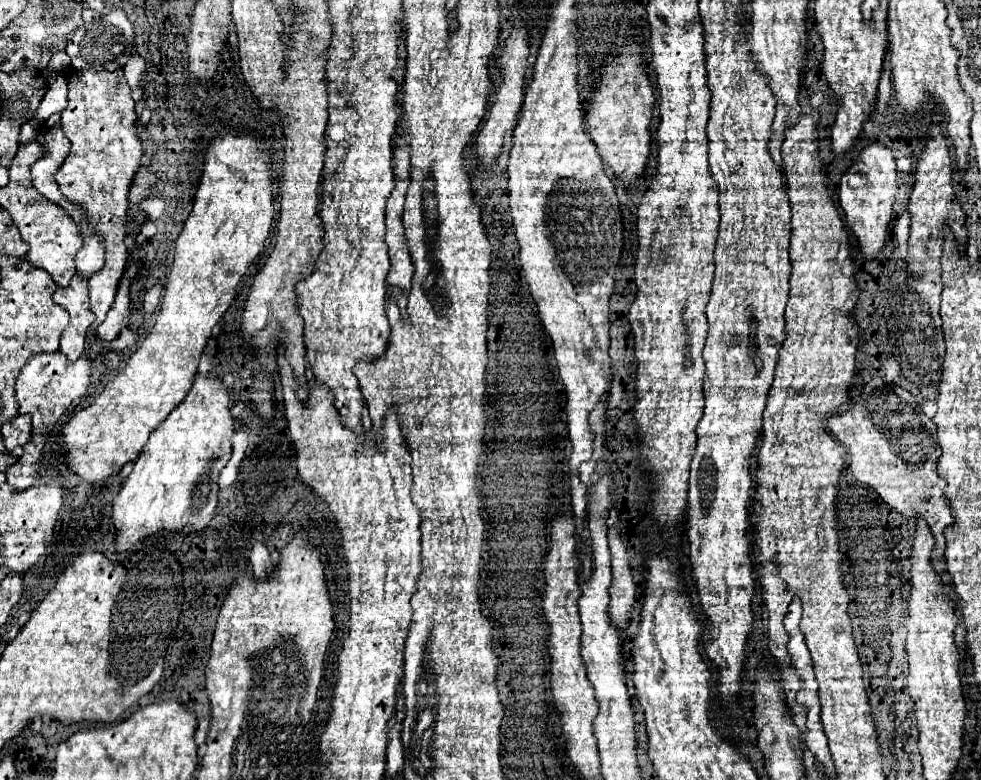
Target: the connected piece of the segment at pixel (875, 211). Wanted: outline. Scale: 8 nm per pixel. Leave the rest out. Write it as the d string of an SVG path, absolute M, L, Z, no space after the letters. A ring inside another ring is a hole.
M871 144L863 148L857 162L841 178L839 204L845 212L845 222L857 236L859 252L865 260L875 260L885 242L889 240L889 222L893 218L893 196L897 192L895 184L895 156L889 148L881 144Z

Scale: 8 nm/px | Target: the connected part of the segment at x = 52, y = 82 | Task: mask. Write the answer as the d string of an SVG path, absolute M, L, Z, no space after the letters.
M57 74L57 76L49 78L47 92L45 92L35 116L43 122L51 114L61 112L65 106L67 106L67 76L65 74Z

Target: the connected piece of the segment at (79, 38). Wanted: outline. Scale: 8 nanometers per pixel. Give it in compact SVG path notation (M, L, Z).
M111 10L105 16L95 18L89 24L83 24L81 28L77 28L77 32L73 32L73 36L69 36L67 42L67 54L71 56L71 66L77 72L85 72L85 70L119 70L127 64L127 60L131 58L131 52L135 50L135 28L129 22L127 14L123 10Z

